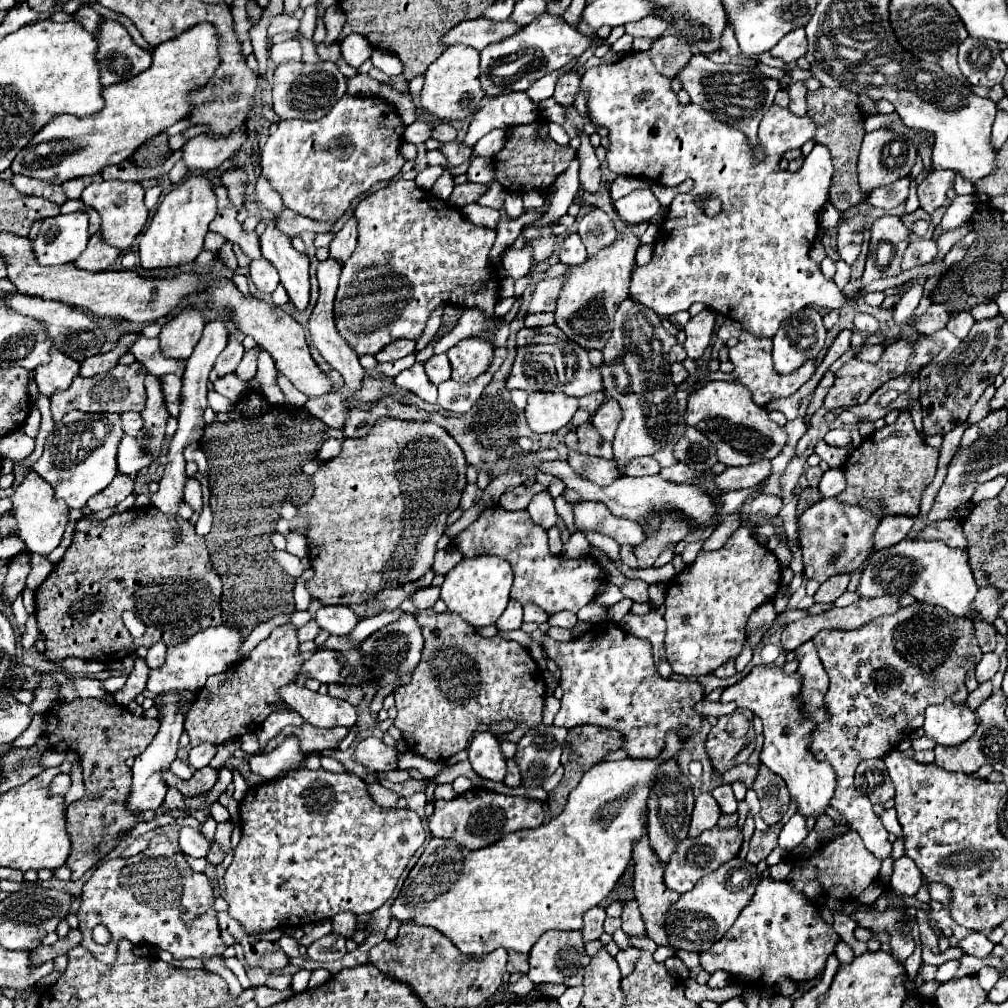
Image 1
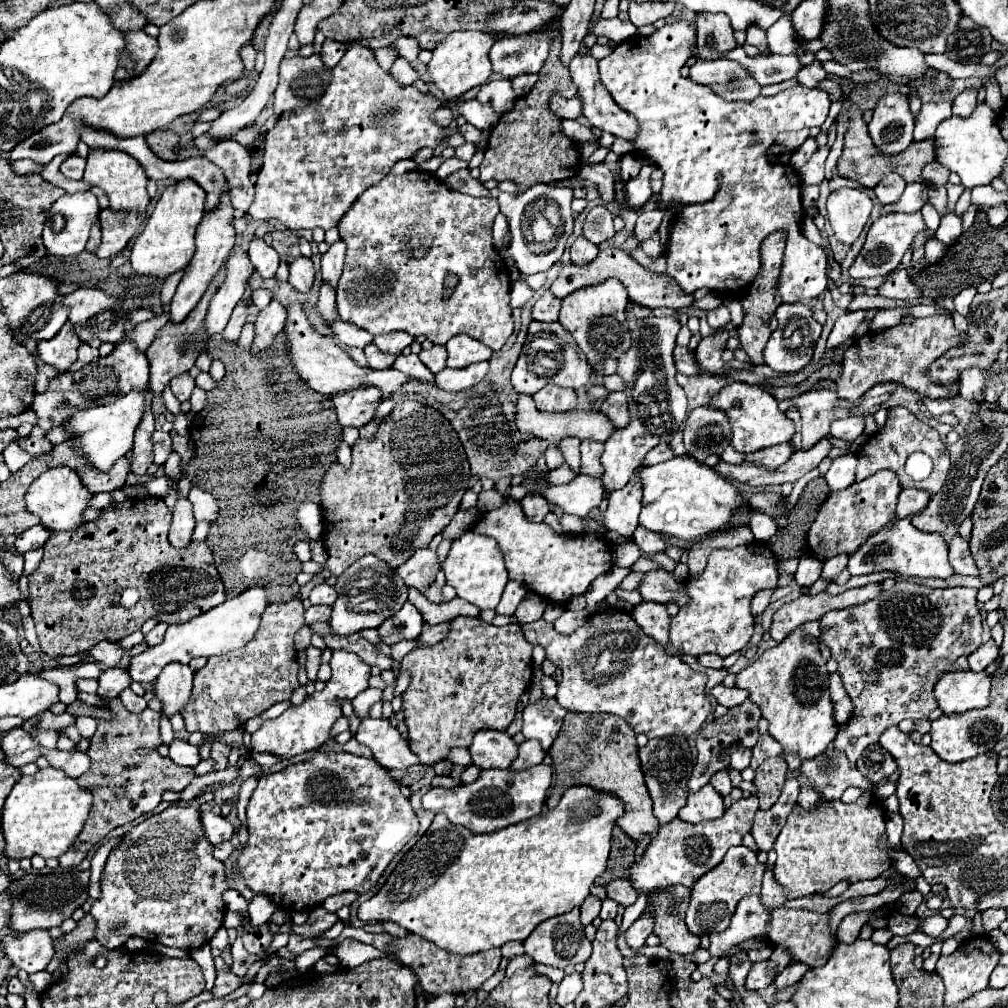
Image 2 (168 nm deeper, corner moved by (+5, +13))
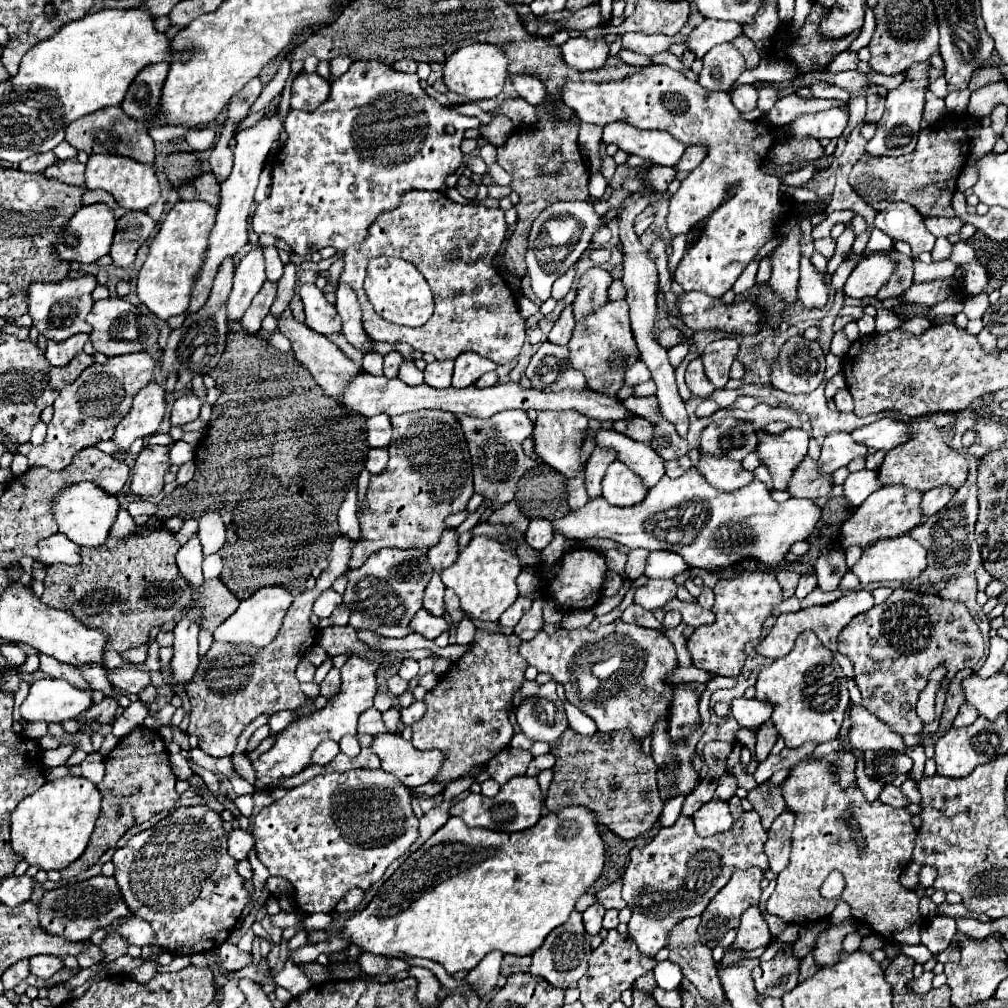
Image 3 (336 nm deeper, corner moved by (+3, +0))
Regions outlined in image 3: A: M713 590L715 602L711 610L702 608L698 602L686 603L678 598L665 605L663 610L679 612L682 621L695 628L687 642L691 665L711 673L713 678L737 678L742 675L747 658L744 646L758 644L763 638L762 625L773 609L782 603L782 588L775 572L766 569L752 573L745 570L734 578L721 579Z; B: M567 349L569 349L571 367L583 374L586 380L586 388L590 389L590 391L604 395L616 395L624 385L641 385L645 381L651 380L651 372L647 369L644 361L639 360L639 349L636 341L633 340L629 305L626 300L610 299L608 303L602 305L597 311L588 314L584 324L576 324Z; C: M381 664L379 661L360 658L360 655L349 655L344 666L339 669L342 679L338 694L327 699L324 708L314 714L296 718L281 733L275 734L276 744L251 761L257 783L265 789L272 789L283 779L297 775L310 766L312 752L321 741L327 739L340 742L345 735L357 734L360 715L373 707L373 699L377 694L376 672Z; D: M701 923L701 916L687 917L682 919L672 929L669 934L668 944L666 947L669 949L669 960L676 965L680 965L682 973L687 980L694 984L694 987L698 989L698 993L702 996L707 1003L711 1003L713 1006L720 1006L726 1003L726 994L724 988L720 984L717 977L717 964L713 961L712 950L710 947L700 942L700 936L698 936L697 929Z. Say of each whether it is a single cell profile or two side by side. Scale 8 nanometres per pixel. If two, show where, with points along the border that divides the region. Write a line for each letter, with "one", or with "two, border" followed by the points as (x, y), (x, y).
A: two, border (711, 609), (715, 620), (711, 624), (701, 624), (695, 628)
B: two, border (639, 360), (625, 371), (625, 384)
C: one
D: one

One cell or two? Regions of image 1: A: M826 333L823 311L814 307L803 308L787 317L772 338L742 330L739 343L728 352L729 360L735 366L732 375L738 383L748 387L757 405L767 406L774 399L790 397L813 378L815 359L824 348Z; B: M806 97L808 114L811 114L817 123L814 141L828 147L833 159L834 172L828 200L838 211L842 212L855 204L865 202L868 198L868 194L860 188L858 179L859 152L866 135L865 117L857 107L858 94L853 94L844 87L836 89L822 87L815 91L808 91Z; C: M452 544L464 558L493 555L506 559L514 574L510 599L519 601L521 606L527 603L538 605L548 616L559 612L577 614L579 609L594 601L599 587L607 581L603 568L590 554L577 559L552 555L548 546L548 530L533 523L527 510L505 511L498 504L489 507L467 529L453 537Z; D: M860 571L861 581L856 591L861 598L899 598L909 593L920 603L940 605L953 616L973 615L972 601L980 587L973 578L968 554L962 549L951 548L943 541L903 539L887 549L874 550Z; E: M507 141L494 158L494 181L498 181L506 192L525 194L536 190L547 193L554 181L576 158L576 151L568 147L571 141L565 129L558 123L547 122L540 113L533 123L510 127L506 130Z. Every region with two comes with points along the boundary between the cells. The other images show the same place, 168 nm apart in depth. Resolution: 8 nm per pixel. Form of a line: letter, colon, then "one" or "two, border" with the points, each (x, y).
A: two, border (772, 338), (771, 366), (777, 372), (793, 372), (808, 360), (814, 360)
B: one
C: one
D: one
E: two, border (548, 122), (548, 135), (557, 143), (567, 146)

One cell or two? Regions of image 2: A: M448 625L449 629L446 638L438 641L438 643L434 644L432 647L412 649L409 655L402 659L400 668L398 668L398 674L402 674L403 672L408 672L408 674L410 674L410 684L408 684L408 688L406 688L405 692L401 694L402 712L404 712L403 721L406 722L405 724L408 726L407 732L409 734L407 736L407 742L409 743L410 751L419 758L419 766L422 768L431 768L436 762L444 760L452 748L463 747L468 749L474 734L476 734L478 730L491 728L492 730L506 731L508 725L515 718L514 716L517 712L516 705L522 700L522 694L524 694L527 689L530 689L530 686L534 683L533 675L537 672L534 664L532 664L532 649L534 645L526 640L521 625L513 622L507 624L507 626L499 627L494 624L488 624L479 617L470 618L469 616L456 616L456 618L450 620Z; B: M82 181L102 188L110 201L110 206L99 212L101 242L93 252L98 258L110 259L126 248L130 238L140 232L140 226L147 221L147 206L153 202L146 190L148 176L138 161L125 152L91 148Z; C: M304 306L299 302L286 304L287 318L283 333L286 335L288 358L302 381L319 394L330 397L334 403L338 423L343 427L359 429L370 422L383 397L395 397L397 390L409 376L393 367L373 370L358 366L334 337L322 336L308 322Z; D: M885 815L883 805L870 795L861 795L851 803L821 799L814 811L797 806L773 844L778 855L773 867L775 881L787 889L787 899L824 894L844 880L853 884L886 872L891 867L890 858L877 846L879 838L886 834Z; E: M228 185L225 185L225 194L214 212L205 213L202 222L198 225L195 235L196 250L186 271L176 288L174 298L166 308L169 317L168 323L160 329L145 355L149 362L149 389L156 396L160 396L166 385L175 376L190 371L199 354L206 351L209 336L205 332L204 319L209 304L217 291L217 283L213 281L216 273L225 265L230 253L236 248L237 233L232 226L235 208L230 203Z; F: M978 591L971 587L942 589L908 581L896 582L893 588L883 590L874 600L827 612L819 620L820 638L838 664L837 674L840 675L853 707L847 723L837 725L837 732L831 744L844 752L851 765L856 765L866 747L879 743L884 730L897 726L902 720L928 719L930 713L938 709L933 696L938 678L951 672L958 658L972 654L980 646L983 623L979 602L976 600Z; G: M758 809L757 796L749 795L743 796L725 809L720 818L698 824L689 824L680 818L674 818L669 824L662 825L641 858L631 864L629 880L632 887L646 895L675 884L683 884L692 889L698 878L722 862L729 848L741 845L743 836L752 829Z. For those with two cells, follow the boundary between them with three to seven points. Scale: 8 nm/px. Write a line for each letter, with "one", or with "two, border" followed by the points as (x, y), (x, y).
A: one
B: two, border (109, 206), (113, 211), (145, 211)
C: two, border (328, 396), (359, 386), (375, 386), (383, 396)
D: one
E: two, border (212, 280), (195, 306), (180, 323), (169, 322)
F: one
G: one

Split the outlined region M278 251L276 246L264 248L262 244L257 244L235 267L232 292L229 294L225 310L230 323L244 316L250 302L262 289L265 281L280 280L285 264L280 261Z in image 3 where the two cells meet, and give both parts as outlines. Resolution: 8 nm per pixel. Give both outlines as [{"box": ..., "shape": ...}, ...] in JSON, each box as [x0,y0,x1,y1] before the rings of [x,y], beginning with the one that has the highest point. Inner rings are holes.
[{"box":[225,244,267,323],"shape":[[[262,244],[252,247],[235,267],[232,292],[225,310],[230,323],[244,316],[250,302],[267,281],[263,249],[265,248]]]},{"box":[263,246,284,282],"shape":[[[267,246],[263,249],[265,258],[265,272],[267,280],[278,282],[283,274],[284,263],[280,261],[278,257],[278,251],[276,246]]]}]

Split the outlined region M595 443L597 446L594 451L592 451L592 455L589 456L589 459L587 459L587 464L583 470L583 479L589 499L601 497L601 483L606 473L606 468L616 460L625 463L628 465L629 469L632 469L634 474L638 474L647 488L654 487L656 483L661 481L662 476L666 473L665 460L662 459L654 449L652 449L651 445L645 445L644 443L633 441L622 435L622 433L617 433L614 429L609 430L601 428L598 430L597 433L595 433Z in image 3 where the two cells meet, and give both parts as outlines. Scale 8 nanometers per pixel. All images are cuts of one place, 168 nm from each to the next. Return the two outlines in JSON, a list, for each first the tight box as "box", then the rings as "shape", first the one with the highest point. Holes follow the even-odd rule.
[{"box":[595,429,666,488],"shape":[[[603,429],[595,433],[595,443],[599,448],[612,448],[617,452],[617,460],[628,465],[638,474],[647,488],[654,487],[666,473],[665,460],[652,449],[617,433],[614,429]]]},{"box":[583,446,617,499],"shape":[[[596,446],[592,455],[587,459],[583,470],[583,479],[589,499],[596,499],[602,495],[602,479],[606,468],[617,460],[617,452],[612,448],[599,448]]]}]

